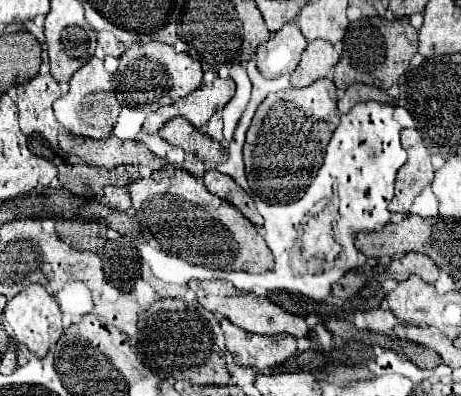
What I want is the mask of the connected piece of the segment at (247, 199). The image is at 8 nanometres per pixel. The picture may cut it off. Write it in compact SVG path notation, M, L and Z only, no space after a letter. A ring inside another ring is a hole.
M206 171L204 185L206 185L206 189L210 193L214 193L216 197L232 203L236 209L240 209L256 227L262 227L264 225L264 219L256 211L256 205L254 205L252 197L242 187L238 187L232 177L222 175L218 171Z

